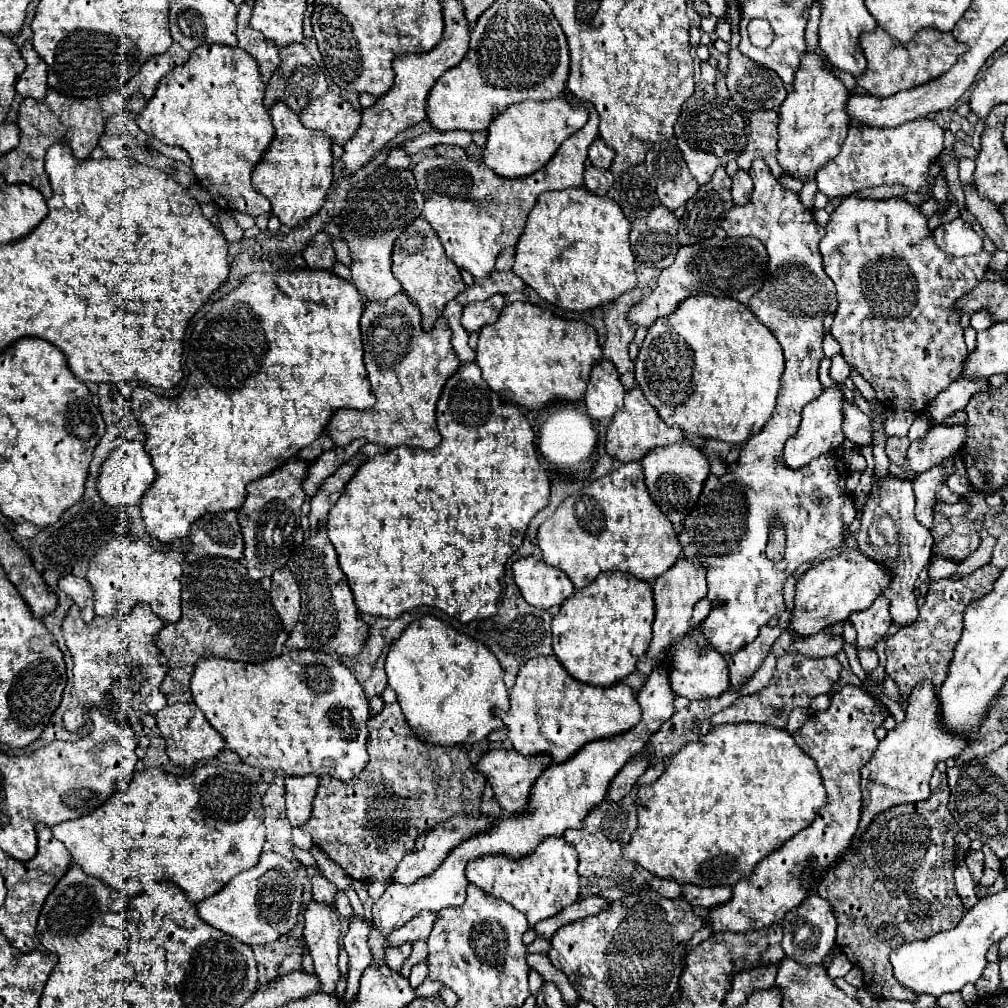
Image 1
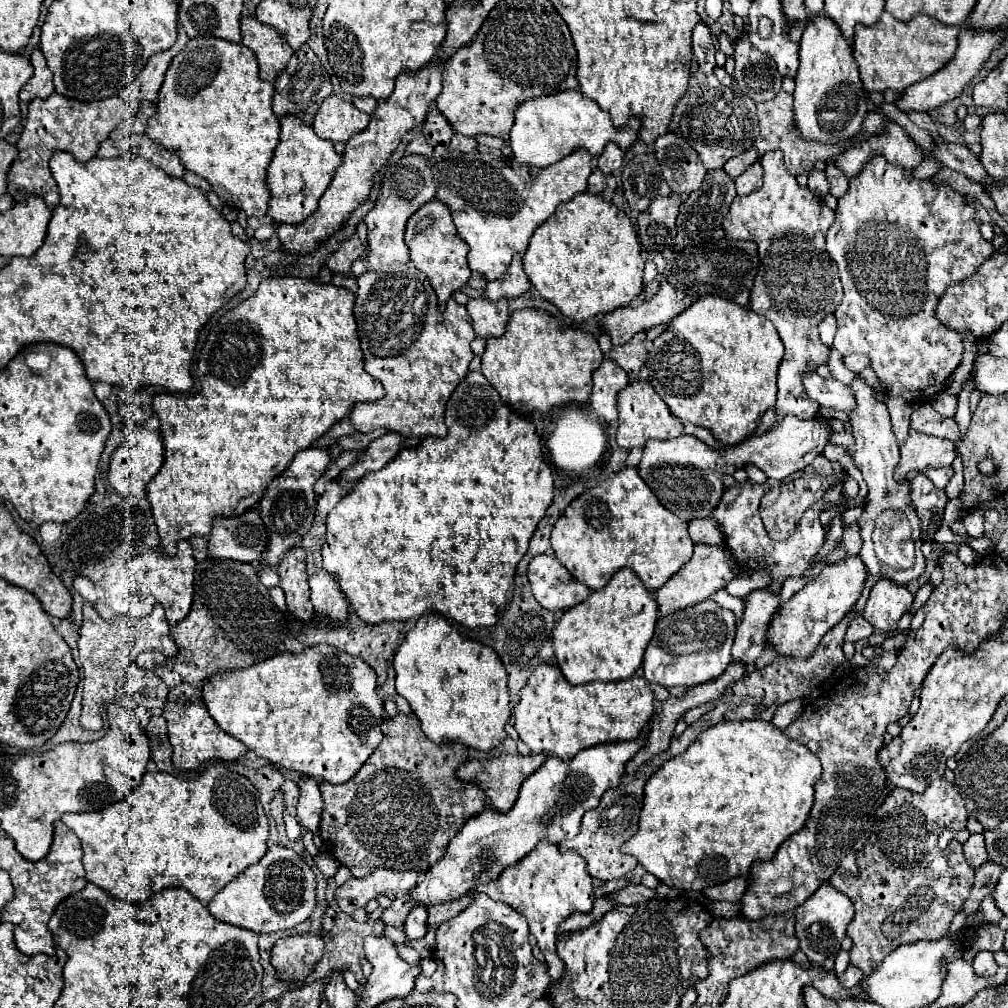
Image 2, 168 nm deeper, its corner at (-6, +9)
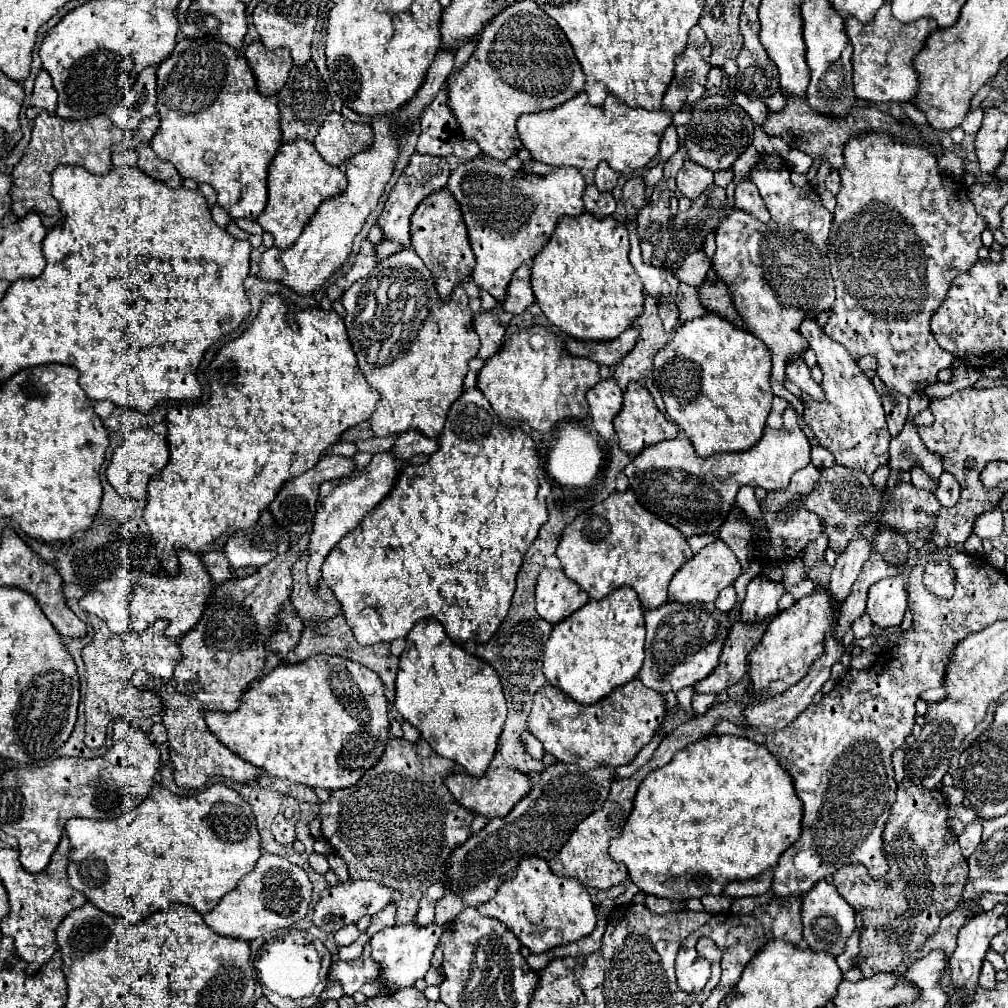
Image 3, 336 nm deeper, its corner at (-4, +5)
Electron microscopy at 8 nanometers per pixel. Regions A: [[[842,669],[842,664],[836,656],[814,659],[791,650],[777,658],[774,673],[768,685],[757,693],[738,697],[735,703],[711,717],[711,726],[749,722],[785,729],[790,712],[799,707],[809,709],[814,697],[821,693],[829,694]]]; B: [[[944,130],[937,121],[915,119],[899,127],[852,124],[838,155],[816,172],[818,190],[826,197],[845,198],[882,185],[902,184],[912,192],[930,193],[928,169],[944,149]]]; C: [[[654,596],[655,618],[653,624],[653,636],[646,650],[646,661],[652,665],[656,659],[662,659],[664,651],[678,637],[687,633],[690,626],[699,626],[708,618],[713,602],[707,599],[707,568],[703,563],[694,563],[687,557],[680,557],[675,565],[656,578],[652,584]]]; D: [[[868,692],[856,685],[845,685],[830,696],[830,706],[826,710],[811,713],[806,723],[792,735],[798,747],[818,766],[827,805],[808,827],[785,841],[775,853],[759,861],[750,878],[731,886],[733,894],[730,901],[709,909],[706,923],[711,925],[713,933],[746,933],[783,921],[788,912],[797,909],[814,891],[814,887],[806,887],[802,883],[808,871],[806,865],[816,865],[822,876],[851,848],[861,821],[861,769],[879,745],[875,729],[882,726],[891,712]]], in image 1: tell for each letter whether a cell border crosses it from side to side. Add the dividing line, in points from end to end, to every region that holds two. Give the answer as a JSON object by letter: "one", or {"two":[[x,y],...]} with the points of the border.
{"A":"one","B":"one","C":{"two":[[706,598],[703,597],[693,607],[691,625]]},"D":"one"}

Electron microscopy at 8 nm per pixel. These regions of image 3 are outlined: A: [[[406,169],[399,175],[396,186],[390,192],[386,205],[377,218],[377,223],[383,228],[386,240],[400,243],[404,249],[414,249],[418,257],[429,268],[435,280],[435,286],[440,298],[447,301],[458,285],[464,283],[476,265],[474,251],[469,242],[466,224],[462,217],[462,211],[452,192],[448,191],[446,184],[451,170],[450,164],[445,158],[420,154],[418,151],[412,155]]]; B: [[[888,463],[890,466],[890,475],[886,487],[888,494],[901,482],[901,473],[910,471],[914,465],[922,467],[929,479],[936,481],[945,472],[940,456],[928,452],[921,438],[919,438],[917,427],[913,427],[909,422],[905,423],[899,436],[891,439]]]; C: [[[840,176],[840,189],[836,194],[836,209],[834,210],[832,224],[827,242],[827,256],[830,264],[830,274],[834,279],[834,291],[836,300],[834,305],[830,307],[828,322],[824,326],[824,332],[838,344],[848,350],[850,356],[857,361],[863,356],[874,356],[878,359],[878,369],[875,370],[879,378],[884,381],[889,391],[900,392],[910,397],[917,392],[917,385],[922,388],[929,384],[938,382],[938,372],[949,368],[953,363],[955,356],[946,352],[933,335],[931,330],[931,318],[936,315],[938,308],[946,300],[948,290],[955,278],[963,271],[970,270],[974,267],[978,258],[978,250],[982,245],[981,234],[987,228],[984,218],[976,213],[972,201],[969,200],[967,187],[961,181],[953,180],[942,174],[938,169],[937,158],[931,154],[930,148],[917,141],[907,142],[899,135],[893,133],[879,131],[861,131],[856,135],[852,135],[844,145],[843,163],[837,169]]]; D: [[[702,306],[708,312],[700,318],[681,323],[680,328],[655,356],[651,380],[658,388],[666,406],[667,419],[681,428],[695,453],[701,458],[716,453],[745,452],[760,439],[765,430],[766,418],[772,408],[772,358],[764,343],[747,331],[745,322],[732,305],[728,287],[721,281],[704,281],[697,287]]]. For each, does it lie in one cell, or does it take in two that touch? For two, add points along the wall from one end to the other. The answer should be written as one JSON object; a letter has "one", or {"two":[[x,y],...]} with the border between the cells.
{"A":{"two":[[445,187],[432,191],[411,214],[411,248]]},"B":"one","C":"one","D":{"two":[[708,312],[713,311],[734,326],[745,328]]}}

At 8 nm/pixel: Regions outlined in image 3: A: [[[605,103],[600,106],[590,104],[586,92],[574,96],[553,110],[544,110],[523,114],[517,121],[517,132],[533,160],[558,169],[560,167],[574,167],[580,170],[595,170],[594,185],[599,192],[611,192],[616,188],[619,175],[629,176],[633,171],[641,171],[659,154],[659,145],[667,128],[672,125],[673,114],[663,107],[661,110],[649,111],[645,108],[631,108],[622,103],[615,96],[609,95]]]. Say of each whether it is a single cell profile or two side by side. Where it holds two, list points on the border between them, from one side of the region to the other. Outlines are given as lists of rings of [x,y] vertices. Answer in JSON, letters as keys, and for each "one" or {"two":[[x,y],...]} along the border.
{"A":{"two":[[595,169],[601,162],[605,162],[619,174]]}}

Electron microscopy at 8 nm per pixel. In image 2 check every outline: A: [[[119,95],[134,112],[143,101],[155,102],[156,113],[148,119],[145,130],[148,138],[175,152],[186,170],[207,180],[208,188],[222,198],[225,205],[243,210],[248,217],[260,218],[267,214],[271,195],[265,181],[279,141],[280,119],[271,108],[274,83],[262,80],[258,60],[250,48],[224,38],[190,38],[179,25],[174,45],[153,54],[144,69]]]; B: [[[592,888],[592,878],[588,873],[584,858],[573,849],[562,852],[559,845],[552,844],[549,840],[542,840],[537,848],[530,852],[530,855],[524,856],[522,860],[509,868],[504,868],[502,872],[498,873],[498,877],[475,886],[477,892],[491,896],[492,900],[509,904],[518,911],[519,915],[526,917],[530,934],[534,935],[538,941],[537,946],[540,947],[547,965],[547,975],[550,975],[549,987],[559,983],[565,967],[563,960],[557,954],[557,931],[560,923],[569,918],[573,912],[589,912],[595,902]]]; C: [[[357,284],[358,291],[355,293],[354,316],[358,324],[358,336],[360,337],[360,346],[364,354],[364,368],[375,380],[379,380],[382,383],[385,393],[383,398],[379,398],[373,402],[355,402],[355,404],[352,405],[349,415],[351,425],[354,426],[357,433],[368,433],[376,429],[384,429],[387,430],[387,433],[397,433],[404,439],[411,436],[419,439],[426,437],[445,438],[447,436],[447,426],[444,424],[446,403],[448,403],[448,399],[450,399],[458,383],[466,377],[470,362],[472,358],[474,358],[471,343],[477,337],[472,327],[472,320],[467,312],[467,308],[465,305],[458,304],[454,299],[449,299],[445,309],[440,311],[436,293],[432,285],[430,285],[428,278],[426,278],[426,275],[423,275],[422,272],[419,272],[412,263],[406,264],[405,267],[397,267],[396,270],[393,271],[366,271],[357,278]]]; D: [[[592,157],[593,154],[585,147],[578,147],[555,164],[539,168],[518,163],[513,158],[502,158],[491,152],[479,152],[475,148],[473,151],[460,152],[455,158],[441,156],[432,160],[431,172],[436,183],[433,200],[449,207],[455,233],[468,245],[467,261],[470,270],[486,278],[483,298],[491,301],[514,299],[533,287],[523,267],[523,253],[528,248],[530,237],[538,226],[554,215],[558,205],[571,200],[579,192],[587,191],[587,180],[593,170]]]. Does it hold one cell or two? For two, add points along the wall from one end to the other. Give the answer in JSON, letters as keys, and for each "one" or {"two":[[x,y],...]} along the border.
{"A":{"two":[[191,38],[171,60],[157,91],[155,101]]},"B":"one","C":"one","D":{"two":[[522,253],[517,252],[512,257],[509,265],[500,277],[486,281]]}}

